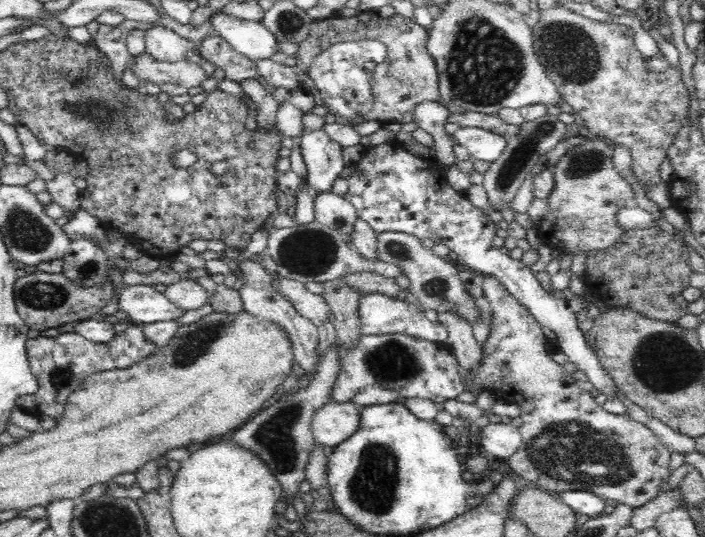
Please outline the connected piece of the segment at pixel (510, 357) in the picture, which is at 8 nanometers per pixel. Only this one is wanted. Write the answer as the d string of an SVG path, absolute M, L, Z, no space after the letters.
M485 275L483 278L482 291L483 296L485 296L486 300L490 302L492 315L488 338L486 338L486 341L481 346L483 354L482 366L478 368L478 374L474 374L474 383L476 383L476 387L482 387L482 390L494 393L497 398L509 398L521 408L520 416L522 418L522 425L519 427L521 445L520 448L518 448L518 450L510 458L508 458L507 463L503 464L510 466L510 468L518 476L520 476L520 478L524 478L524 480L532 482L533 485L535 484L538 486L538 489L548 491L549 493L554 493L556 495L566 490L592 492L604 501L613 500L632 508L645 506L654 498L657 498L660 492L666 490L666 484L671 477L672 470L670 470L670 456L672 456L672 449L664 445L664 443L660 441L660 437L654 434L654 431L648 428L645 424L632 420L632 417L628 415L628 413L613 414L606 411L602 407L602 400L594 397L590 391L584 392L582 389L578 388L578 384L574 381L572 375L568 373L561 364L556 363L552 359L554 347L543 333L540 323L532 316L532 313L528 312L528 309L524 308L524 305L521 305L520 302L516 300L516 297L514 297L513 294L506 291L506 288L502 285L502 282L500 282L498 278Z

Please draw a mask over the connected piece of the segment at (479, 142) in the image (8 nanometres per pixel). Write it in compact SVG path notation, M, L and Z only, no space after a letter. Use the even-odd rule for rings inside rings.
M460 127L451 139L468 150L473 159L484 162L494 162L507 146L507 139L502 134L478 127Z

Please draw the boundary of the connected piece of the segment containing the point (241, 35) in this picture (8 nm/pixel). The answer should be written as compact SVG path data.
M217 12L207 20L214 31L213 35L222 37L234 51L246 56L250 61L271 59L278 49L276 37L264 27L262 22L239 20Z

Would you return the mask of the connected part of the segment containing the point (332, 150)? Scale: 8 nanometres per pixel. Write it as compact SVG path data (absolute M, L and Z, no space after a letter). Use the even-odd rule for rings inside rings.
M322 130L306 131L301 140L301 151L307 168L307 182L310 190L313 194L318 191L330 191L334 180L339 177L340 172L346 166L342 161L343 147L338 142L328 138L328 135Z

